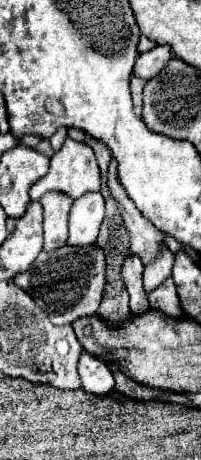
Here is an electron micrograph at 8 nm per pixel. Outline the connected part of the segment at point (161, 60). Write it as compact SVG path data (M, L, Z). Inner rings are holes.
M157 45L155 49L151 49L151 51L147 51L147 53L141 53L141 55L137 57L135 67L133 67L133 75L149 81L151 77L155 77L155 75L163 69L163 65L165 65L171 57L173 57L173 55L171 55L171 49L169 49L167 45L163 45L163 47Z

